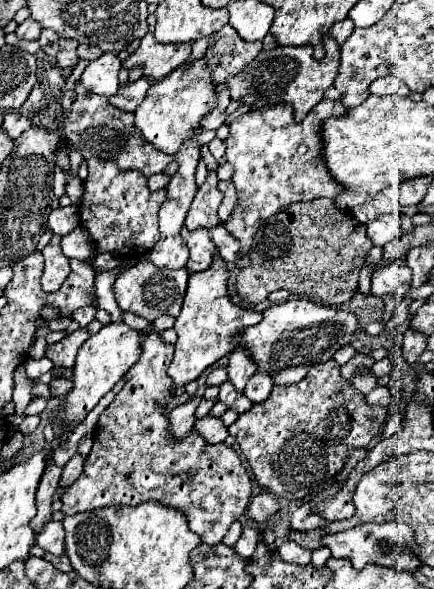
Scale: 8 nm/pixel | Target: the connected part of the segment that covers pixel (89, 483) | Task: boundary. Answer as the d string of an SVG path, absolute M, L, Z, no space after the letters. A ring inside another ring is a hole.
M145 335L143 339L143 353L139 357L139 363L129 369L125 387L117 393L113 403L103 411L99 417L99 423L95 427L93 437L93 449L85 459L83 473L79 479L61 495L63 501L63 515L75 515L81 511L91 511L99 507L111 507L111 505L137 505L149 499L161 501L167 507L181 509L189 521L189 529L195 531L203 543L217 545L221 543L223 535L235 523L245 507L251 501L251 489L253 483L237 455L237 451L225 443L211 445L195 431L187 435L185 439L173 439L169 433L169 411L167 403L173 397L171 393L171 379L167 375L167 367L171 363L173 345L163 343L159 335Z

